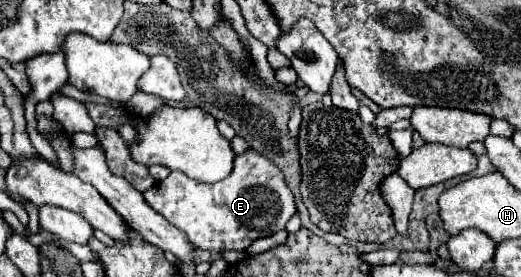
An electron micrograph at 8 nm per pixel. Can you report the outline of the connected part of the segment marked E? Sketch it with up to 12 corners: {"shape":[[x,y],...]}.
{"shape":[[250,148],[206,184],[184,172],[142,196],[192,244],[242,252],[296,214]]}

